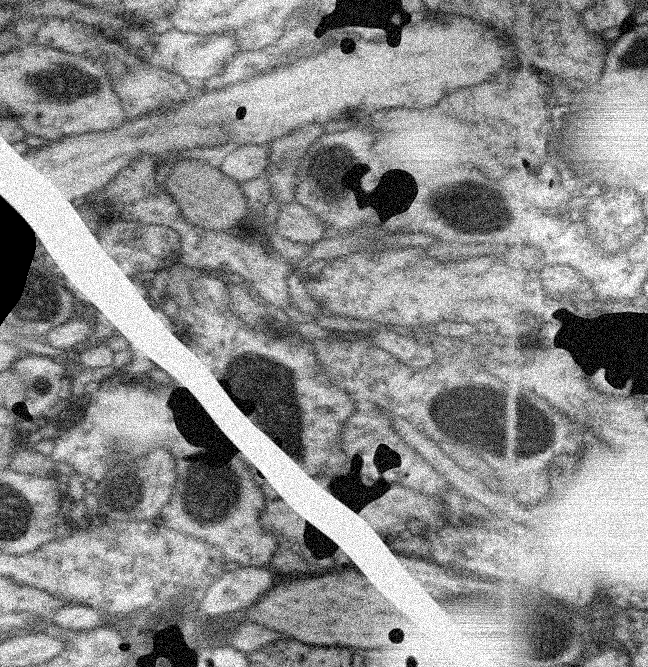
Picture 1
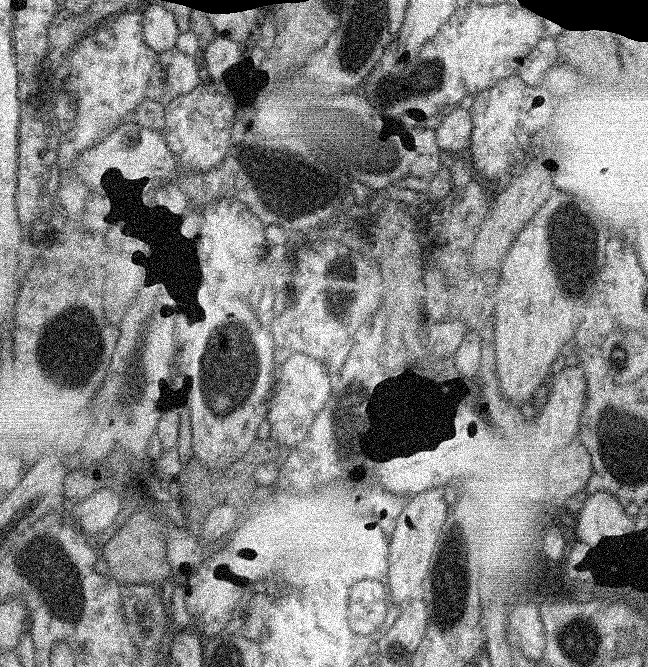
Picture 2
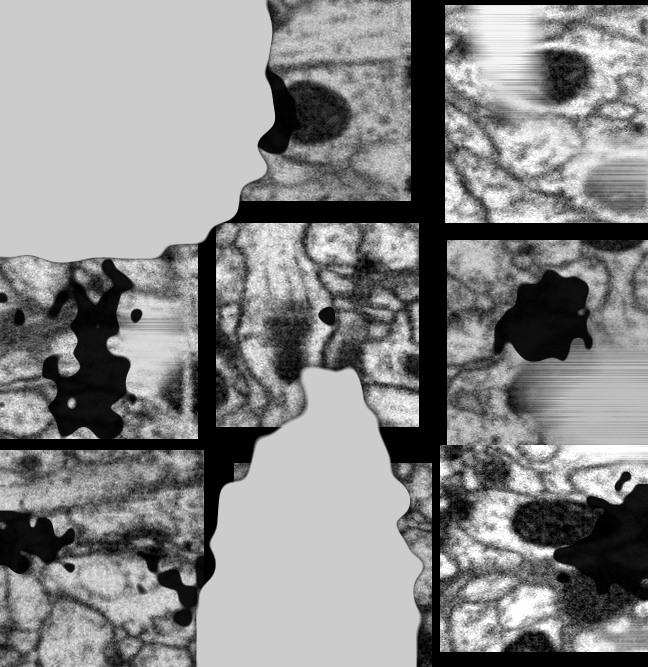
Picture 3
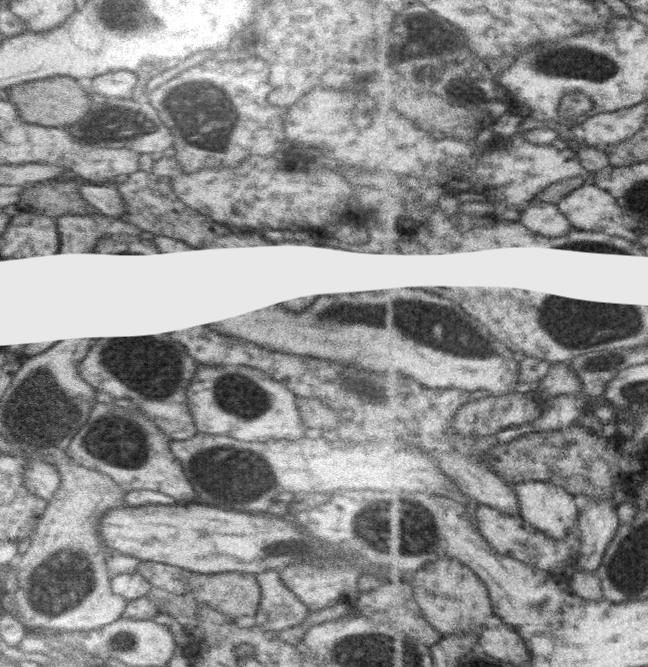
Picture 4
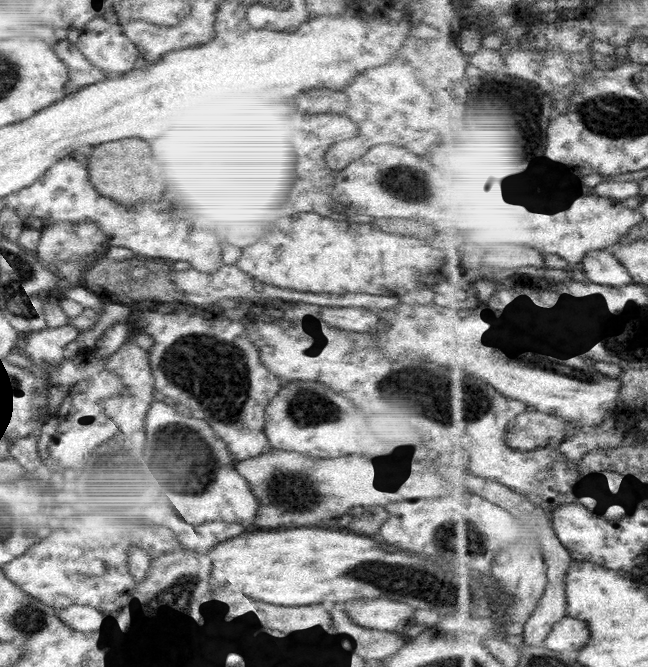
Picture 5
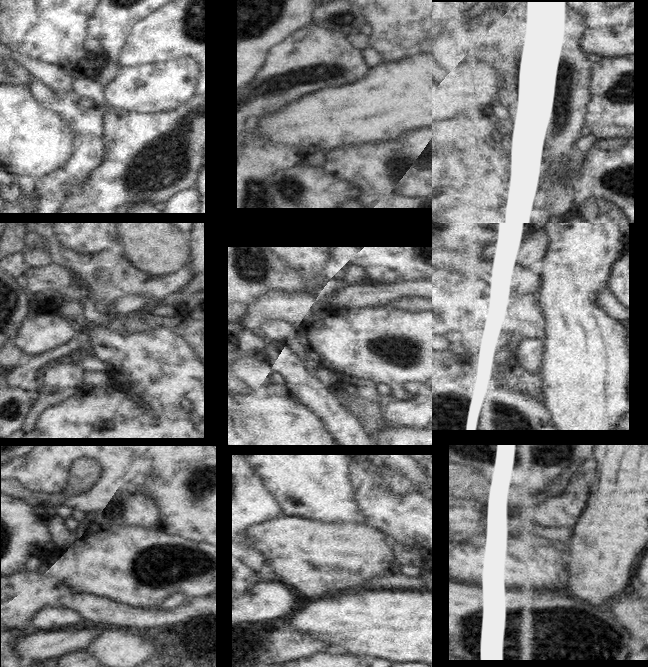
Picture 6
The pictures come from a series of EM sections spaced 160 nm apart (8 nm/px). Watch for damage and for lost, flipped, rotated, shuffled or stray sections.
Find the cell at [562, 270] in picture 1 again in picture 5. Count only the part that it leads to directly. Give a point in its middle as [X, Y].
[506, 256]

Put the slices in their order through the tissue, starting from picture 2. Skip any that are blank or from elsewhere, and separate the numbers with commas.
2, 3, 6, 1, 5, 4

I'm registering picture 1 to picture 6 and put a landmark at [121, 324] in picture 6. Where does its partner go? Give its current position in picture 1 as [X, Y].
[183, 286]

